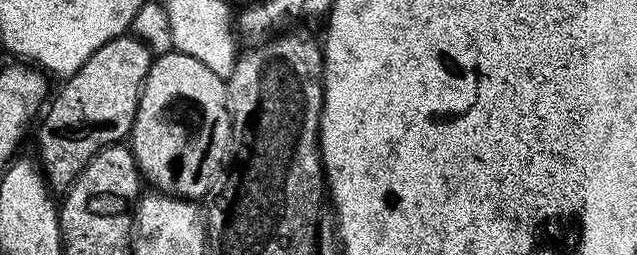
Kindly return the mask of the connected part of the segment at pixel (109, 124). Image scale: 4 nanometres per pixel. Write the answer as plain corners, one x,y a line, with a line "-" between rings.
125,32
119,34
114,40
102,44
78,72
67,75
60,86
60,91
53,93
50,98
50,105
43,111
39,119
40,131
36,134
36,150
40,153
38,165
44,175
45,182
56,192
67,191
68,187
76,181
76,177
90,164
90,160
102,148
123,143
132,133
134,116
138,112
138,100
144,87
146,76
152,67
153,53
149,46

